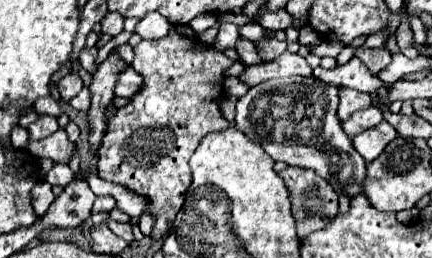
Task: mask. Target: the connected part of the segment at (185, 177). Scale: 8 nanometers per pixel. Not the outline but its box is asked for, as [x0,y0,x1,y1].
[100,29,232,239]

